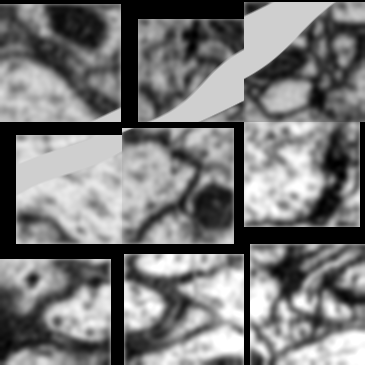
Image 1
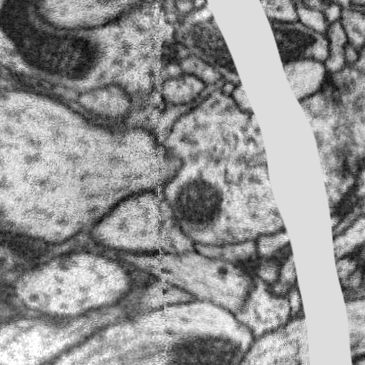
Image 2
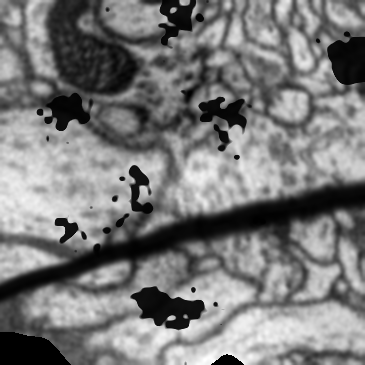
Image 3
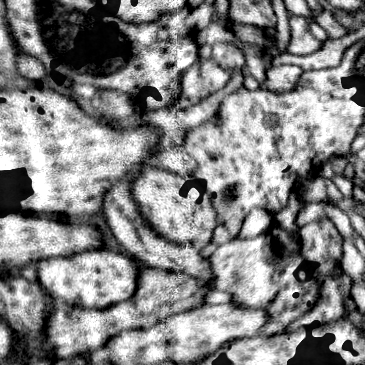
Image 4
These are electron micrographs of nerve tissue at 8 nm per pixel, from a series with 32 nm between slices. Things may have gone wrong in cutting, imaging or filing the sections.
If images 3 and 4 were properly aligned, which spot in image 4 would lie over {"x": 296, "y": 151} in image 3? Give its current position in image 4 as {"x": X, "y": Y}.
{"x": 283, "y": 118}

